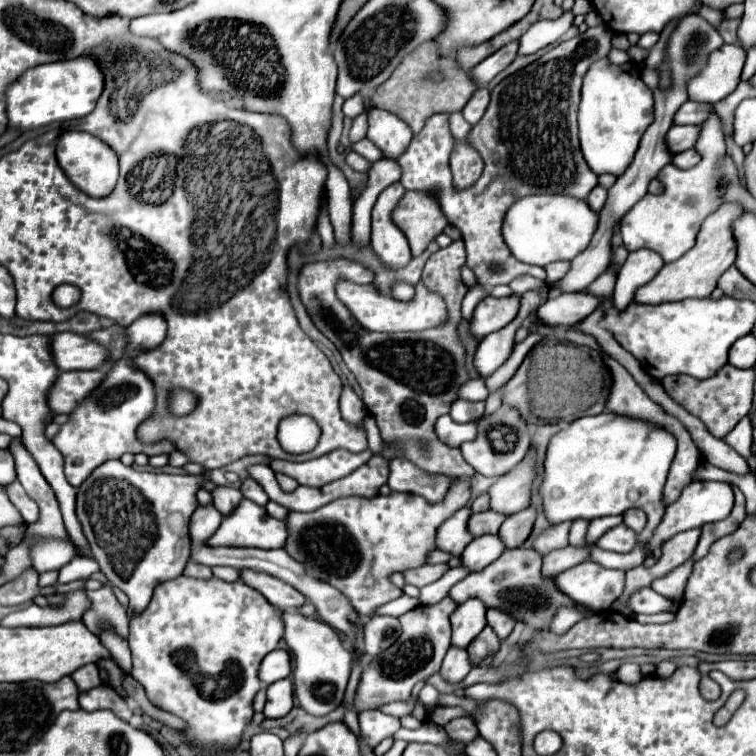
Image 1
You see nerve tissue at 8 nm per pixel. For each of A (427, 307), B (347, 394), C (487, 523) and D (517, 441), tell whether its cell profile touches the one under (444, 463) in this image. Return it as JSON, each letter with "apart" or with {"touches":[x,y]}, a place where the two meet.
{"A":{"touches":[389,332]},"B":{"touches":[364,405]},"C":"apart","D":{"touches":[466,460]}}

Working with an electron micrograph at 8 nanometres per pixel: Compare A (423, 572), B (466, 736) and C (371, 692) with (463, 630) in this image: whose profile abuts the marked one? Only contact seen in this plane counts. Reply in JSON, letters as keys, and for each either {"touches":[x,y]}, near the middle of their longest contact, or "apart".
{"A":"apart","B":"apart","C":{"touches":[449,623]}}

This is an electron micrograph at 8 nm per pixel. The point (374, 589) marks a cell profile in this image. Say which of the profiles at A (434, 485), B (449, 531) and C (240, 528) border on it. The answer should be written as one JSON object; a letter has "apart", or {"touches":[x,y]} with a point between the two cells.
{"A":{"touches":[423,497]},"B":{"touches":[443,521]},"C":{"touches":[287,534]}}

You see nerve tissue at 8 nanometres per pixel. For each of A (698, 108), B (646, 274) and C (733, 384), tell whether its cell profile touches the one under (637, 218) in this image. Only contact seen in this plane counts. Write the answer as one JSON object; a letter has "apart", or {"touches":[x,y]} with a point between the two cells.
{"A":{"touches":[707,116]},"B":{"touches":[651,249]},"C":"apart"}

